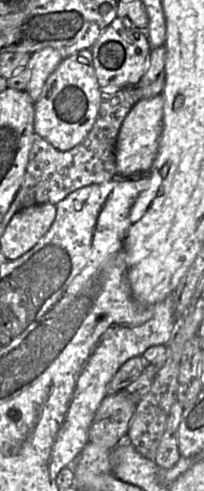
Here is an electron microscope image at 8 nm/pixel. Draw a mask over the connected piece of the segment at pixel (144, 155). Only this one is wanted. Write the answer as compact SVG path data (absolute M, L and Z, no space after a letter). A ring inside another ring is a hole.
M158 94L139 100L130 110L120 128L116 146L116 178L135 178L150 175L157 158L160 138L163 130L164 97Z

